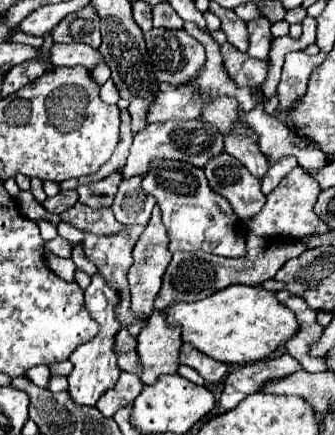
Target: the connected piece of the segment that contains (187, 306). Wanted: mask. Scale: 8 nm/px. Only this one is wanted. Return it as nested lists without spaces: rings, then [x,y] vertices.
[[[242,284],[218,290],[212,296],[198,300],[198,302],[174,302],[164,310],[164,314],[170,326],[180,324],[184,342],[192,344],[202,354],[224,364],[248,364],[248,362],[256,362],[256,360],[270,356],[278,346],[282,346],[288,338],[292,338],[292,334],[296,334],[296,326],[298,326],[292,310],[284,308],[274,298],[274,292],[264,290],[262,286],[254,288],[254,286],[242,286]]]

